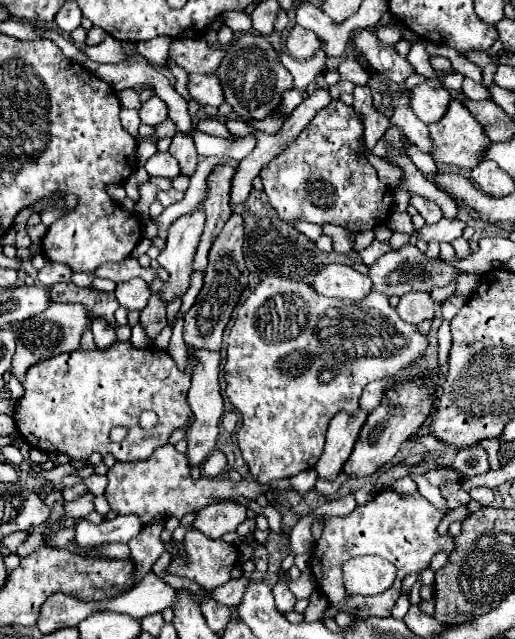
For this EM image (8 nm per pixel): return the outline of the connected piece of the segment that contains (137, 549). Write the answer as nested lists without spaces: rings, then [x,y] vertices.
[[[156,519],[156,523],[144,525],[140,535],[128,541],[130,557],[136,561],[136,583],[144,579],[144,575],[152,569],[156,559],[166,551],[160,539],[162,531],[164,531],[164,519]]]

